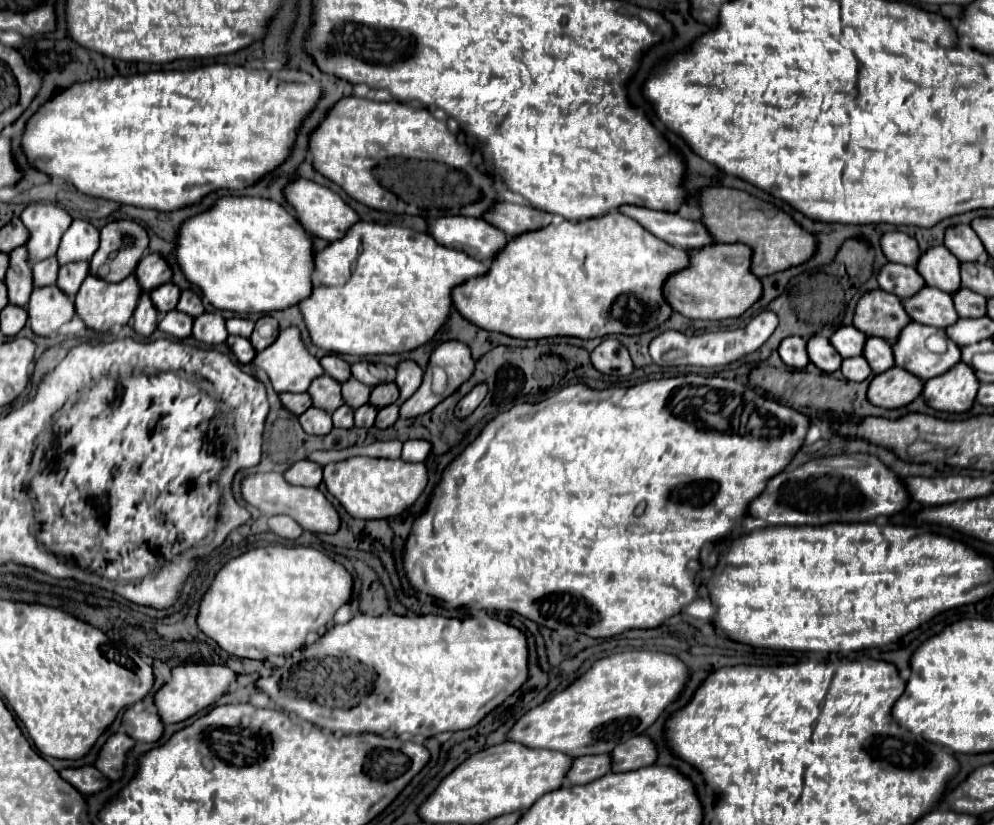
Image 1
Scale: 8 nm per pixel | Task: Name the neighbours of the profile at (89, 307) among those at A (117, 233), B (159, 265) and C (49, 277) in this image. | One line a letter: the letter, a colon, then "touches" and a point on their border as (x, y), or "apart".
A: touches (109, 280)
B: touches (138, 283)
C: apart

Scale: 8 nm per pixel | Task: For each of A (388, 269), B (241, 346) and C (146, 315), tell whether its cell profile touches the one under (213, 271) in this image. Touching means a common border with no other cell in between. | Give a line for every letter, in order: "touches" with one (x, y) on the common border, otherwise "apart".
A: touches (312, 280)
B: apart
C: apart

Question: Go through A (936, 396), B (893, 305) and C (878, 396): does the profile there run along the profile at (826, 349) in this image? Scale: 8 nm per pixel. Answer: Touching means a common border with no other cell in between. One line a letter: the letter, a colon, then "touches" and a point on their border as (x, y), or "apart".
A: apart
B: apart
C: apart

